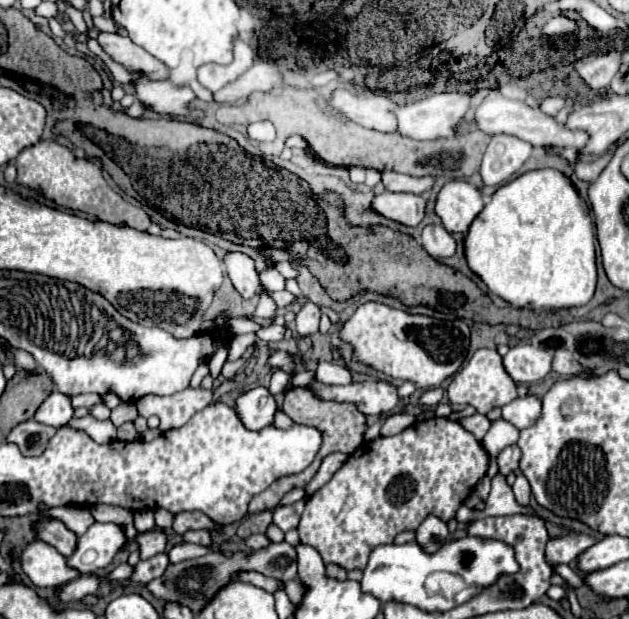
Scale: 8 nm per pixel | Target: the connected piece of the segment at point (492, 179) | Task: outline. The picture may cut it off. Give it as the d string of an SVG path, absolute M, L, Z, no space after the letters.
M508 134L492 136L480 170L484 184L498 186L508 182L518 172L518 168L530 158L530 154L532 154L532 144L516 136Z

